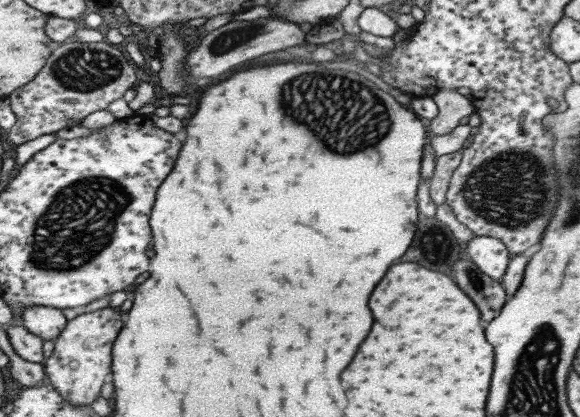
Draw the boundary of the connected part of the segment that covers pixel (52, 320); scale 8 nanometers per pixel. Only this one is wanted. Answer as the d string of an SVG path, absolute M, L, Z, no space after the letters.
M30 305L20 313L19 325L44 340L54 340L67 320L61 310L52 307Z

